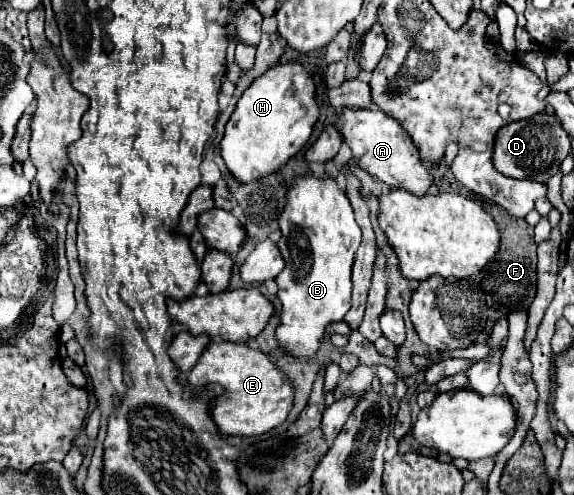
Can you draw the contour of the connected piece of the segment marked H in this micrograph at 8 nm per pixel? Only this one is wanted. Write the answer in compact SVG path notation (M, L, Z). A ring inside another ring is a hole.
M278 63L262 73L240 97L220 141L222 159L232 177L242 185L268 177L280 171L306 145L316 121L318 105L312 77L298 63Z

